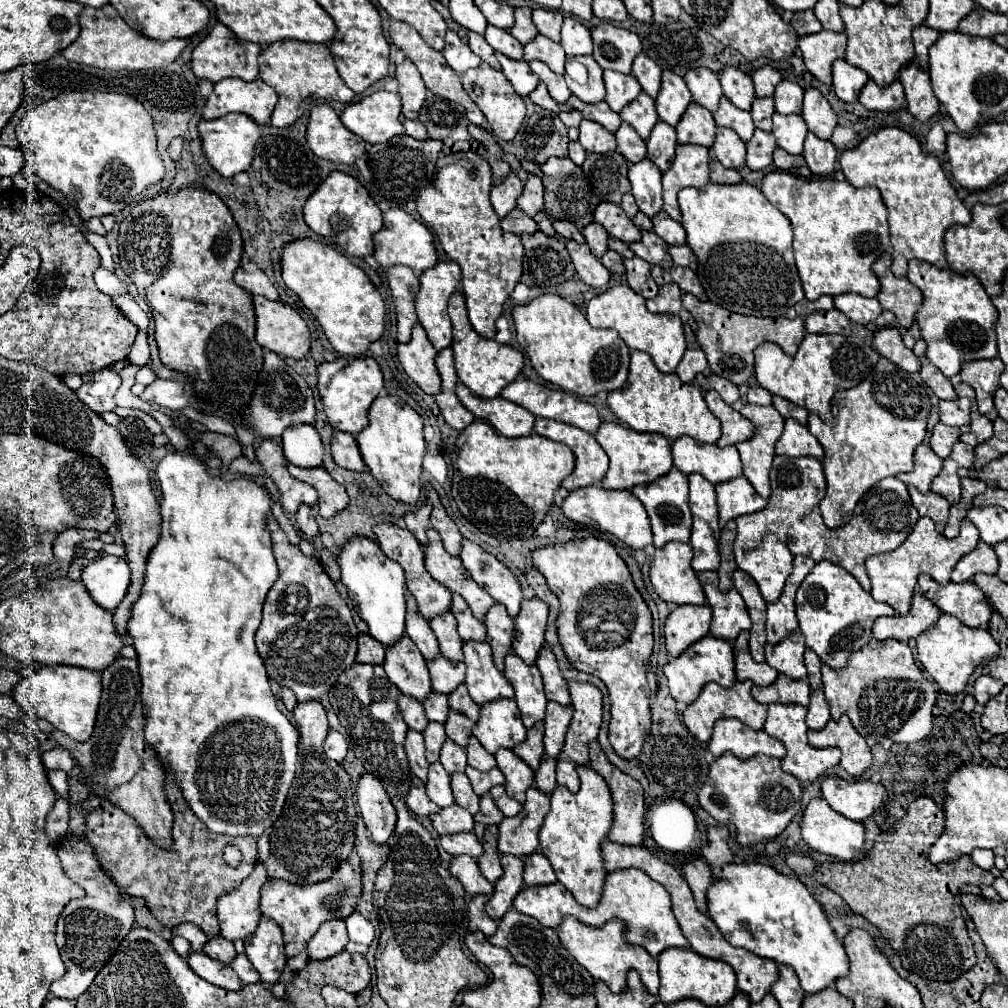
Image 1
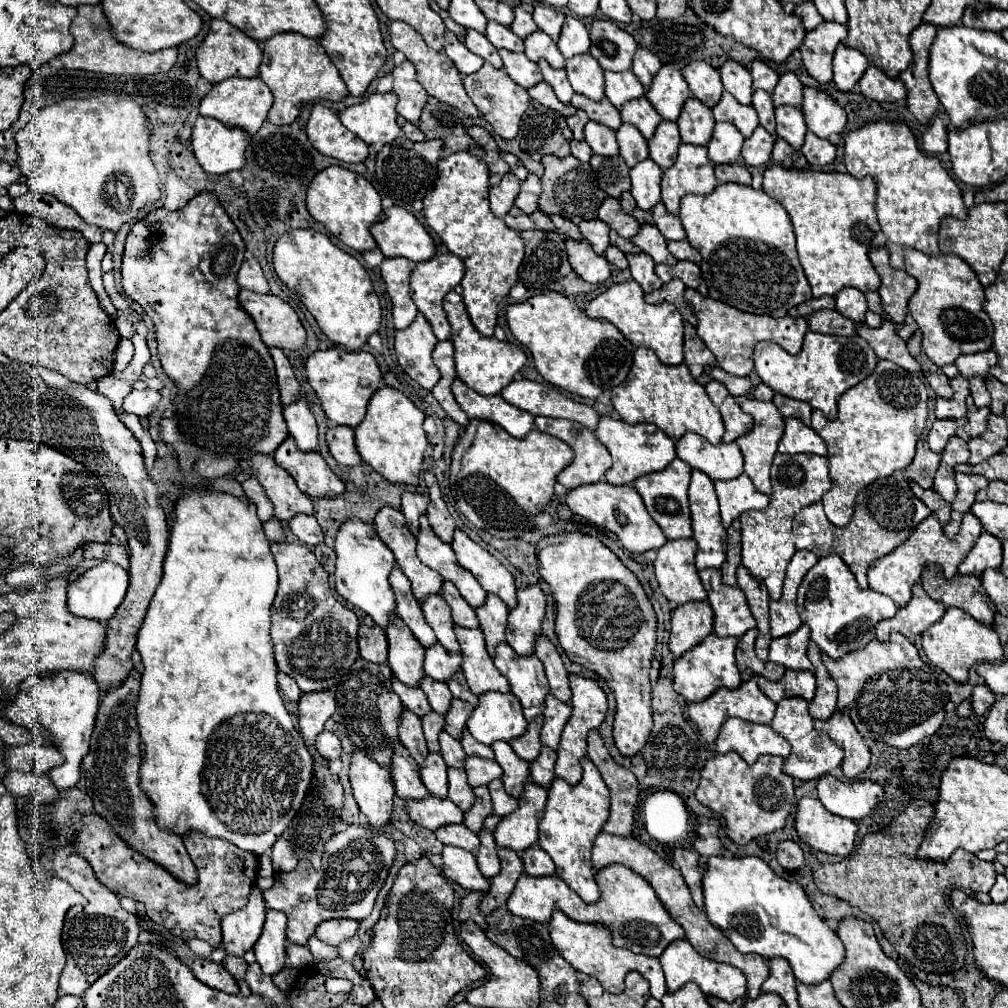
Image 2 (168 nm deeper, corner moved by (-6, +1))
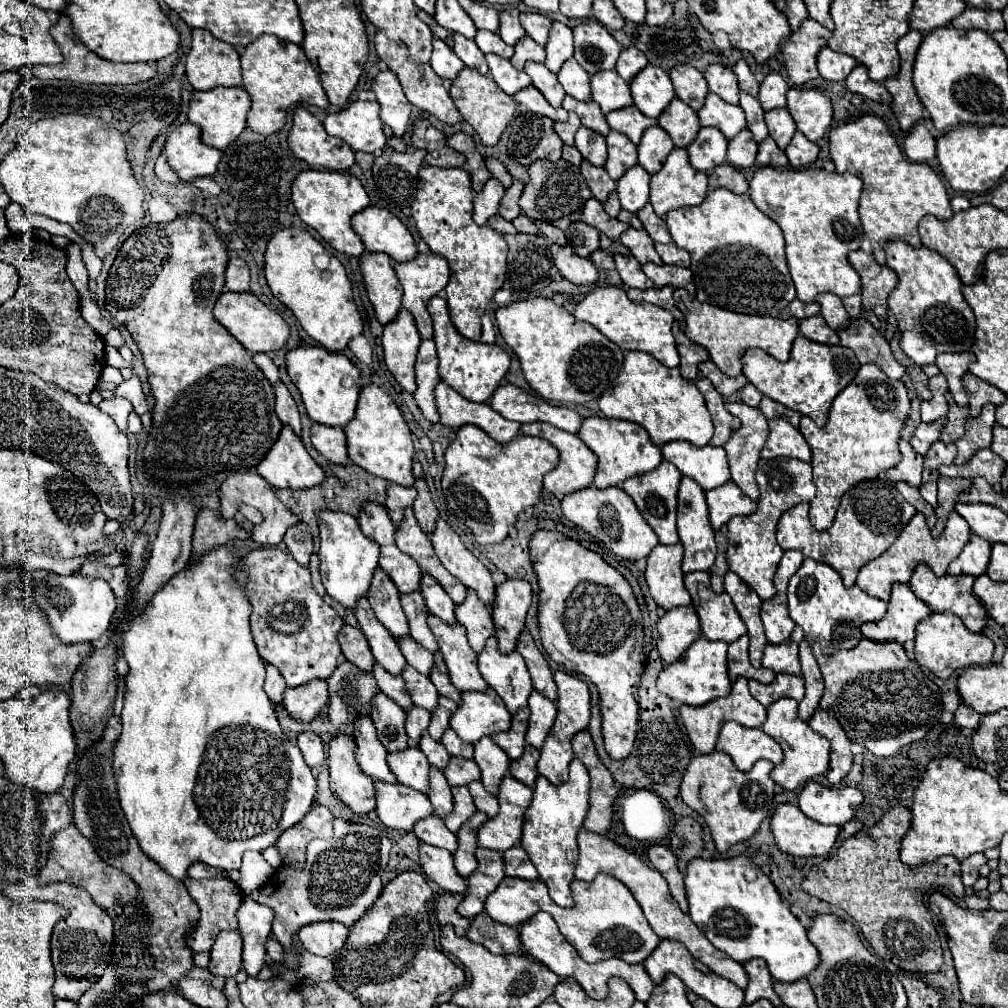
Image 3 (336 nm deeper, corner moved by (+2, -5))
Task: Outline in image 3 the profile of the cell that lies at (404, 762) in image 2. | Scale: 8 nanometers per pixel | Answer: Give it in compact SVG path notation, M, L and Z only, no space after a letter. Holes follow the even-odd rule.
M361 715L355 719L355 757L359 767L373 779L379 781L395 781L395 775L391 773L385 755L387 749L383 749L381 741L377 739L377 731L375 725L371 721L369 715Z

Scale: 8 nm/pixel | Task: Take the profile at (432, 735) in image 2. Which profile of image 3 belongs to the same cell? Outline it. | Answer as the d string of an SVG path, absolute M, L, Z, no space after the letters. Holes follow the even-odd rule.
M411 707L405 711L407 713L407 723L405 723L405 731L407 731L407 743L409 747L417 747L419 743L419 737L421 733L427 729L429 725L429 717L431 713L427 709L421 709L421 707Z

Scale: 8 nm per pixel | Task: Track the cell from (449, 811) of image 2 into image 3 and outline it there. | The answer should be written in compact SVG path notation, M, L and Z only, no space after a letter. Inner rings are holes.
M375 781L375 799L375 813L389 829L411 831L415 821L431 815L427 795L401 783Z

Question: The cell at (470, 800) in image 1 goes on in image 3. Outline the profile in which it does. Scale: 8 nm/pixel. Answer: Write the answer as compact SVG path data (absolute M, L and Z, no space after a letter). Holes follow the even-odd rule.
M435 767L429 769L429 791L427 797L433 805L433 813L437 813L439 817L445 817L447 813L451 813L453 809L453 801L451 801L451 787L447 785L447 779L443 777L443 773Z

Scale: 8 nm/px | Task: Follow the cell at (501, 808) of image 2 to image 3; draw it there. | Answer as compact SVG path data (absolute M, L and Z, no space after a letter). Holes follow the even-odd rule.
M471 781L469 785L469 791L471 791L471 797L475 801L475 807L483 813L487 813L487 817L495 817L495 813L499 811L499 803L493 795L489 795L485 789L483 789L483 783L481 781Z

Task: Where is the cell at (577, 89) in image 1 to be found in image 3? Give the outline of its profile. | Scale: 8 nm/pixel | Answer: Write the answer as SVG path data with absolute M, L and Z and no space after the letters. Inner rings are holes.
M569 59L563 63L559 71L559 83L563 85L565 93L579 99L589 101L591 99L591 87L589 87L589 73L583 73L581 65L575 59Z

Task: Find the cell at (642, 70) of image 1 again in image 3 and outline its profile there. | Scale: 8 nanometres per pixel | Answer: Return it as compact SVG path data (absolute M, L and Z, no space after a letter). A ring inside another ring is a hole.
M627 47L621 51L615 69L629 83L645 65L647 65L647 57L643 57L643 53L637 47Z

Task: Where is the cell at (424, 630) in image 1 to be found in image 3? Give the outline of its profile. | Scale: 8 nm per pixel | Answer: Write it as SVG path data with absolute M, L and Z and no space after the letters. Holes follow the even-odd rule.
M381 567L373 571L373 579L367 591L367 599L379 623L393 635L405 637L407 635L407 617L403 617L403 609L399 605L399 591L393 581L389 581L387 573Z

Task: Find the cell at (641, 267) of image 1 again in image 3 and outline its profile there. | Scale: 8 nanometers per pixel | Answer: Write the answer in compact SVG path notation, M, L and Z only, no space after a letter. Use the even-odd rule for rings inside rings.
M613 255L613 257L615 257L615 267L627 287L635 287L635 289L653 287L653 281L647 279L647 275L641 271L639 261L635 261L633 255Z

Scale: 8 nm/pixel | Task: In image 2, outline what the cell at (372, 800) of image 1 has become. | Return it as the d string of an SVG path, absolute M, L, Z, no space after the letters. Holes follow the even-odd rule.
M357 749L351 757L349 781L353 787L353 797L369 825L379 831L385 829L391 823L395 797L389 769L379 767L367 757L365 751Z

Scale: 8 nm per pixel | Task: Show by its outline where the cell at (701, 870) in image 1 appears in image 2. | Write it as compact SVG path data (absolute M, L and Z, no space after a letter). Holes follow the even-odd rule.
M675 849L673 859L675 859L675 865L679 867L679 871L685 877L687 887L691 889L695 905L699 909L703 909L705 907L705 903L703 903L703 883L701 883L703 873L699 871L699 853L691 851L691 849Z

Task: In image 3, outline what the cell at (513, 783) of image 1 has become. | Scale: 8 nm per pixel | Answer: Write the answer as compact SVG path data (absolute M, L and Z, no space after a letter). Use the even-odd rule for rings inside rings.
M481 737L479 741L473 743L475 749L475 763L479 765L479 769L483 771L483 785L487 789L487 793L497 795L499 785L503 775L507 775L509 769L509 757L507 753L495 745L495 741L491 741L491 737Z

